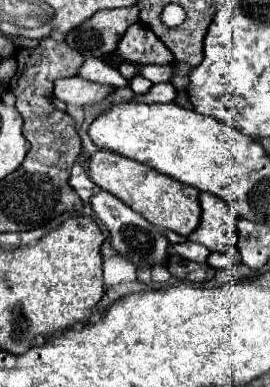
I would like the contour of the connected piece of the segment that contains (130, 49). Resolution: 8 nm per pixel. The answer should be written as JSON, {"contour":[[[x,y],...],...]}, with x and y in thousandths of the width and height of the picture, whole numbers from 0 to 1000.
{"contour":[[[504,57],[459,98],[437,114],[430,140],[444,140],[452,155],[519,160],[519,165],[637,165],[644,145],[607,119],[607,109],[556,78],[533,72],[533,62]]]}

